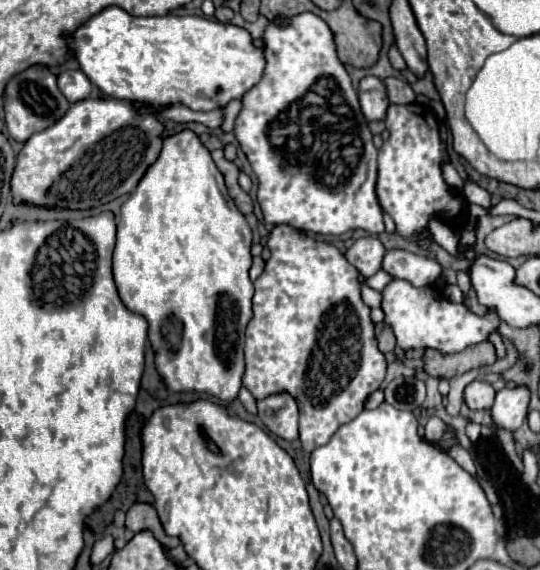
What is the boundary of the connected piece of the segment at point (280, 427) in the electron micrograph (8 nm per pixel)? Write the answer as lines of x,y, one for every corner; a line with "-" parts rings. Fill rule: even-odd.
273,393
271,397
265,397
263,401
257,401
259,417
267,425
267,429
287,441
293,441
299,437
297,433
297,417
299,409
295,405
295,399
289,393

